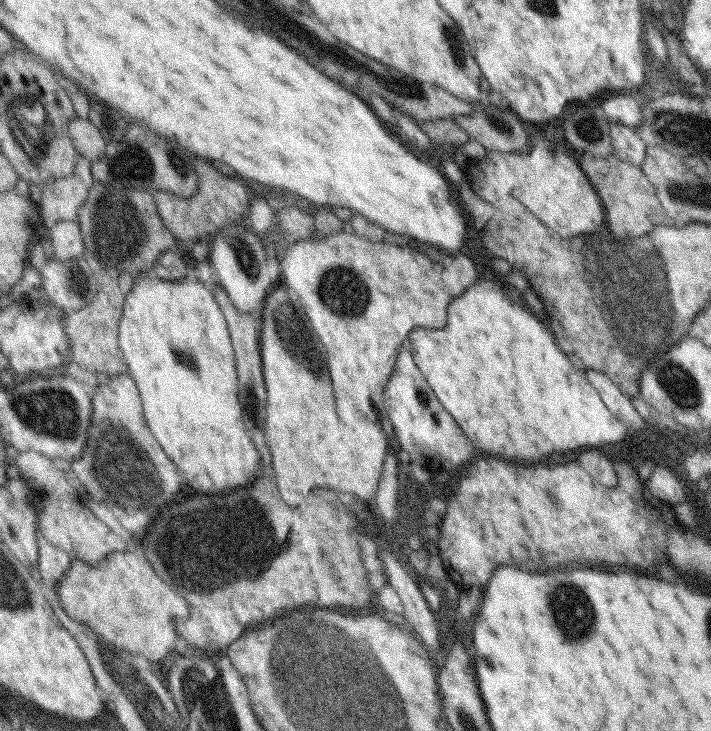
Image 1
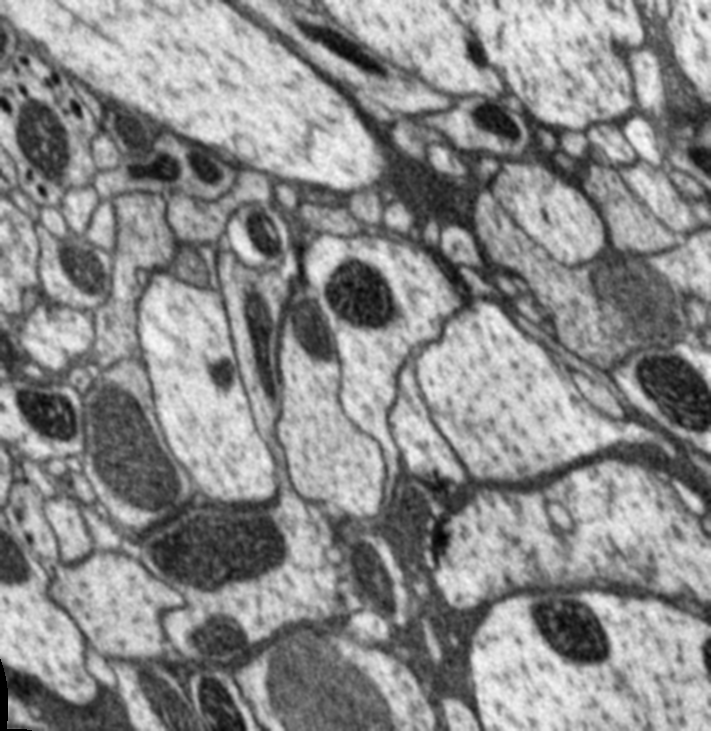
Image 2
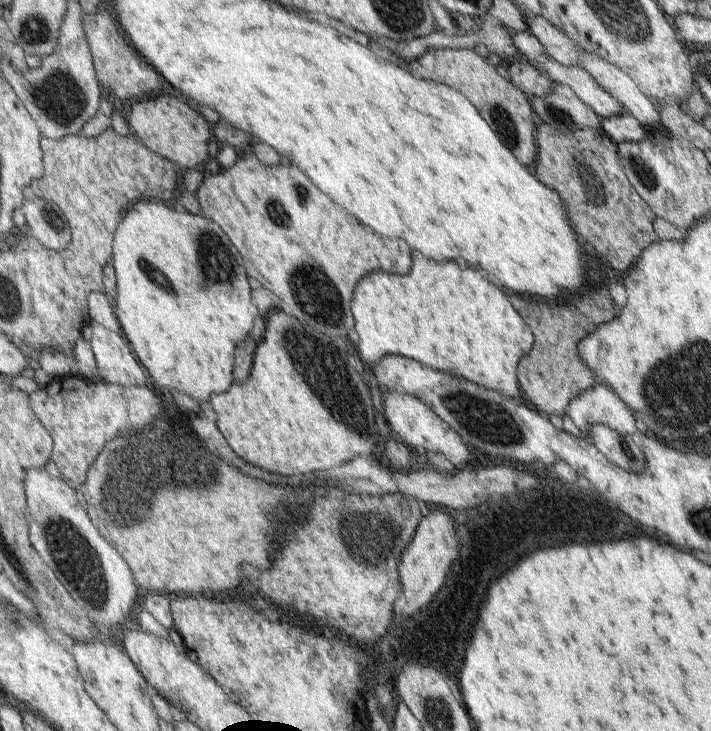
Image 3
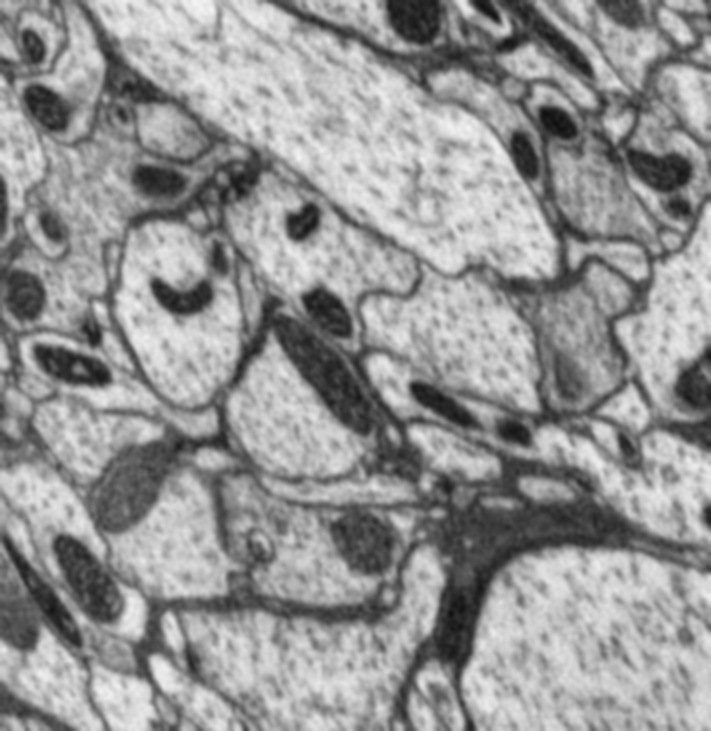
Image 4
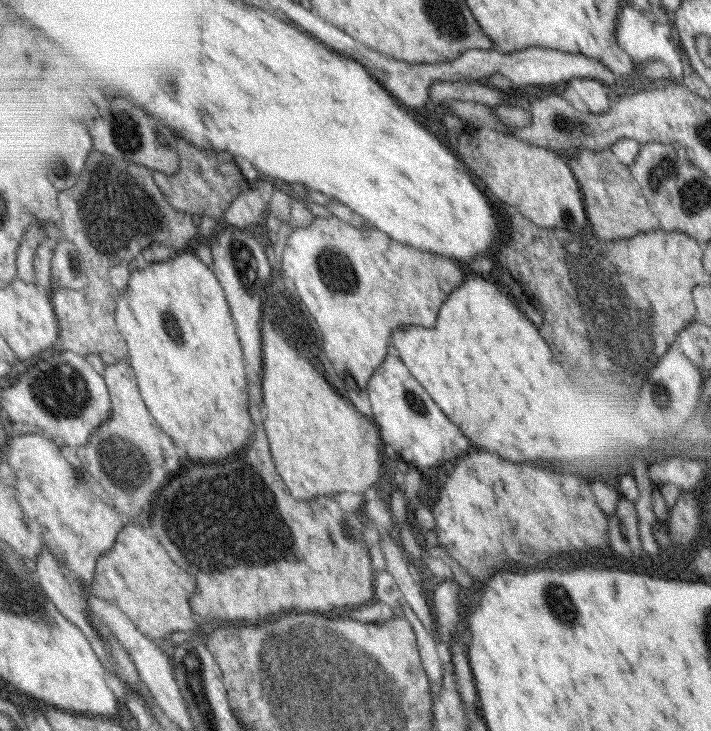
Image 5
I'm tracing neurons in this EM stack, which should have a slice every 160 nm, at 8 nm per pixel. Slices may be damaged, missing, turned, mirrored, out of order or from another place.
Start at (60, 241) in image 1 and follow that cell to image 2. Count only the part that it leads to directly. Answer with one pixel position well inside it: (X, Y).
(104, 231)

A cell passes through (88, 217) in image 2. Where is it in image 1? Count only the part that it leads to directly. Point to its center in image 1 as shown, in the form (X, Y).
(62, 201)

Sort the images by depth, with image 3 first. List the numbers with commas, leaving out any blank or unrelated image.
3, 4, 5, 1, 2

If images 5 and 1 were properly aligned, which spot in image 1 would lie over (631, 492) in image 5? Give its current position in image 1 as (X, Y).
(636, 483)

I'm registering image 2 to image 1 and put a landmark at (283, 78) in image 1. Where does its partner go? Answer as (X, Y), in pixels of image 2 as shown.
(288, 69)

